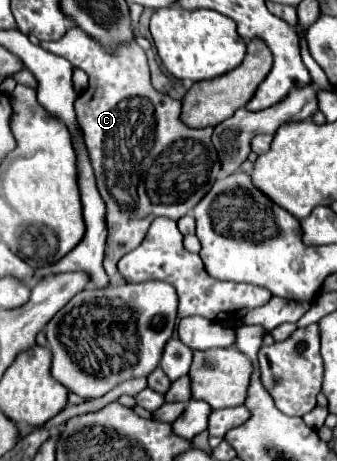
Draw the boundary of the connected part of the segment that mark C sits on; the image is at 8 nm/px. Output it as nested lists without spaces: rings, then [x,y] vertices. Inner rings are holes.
[[[71,28],[59,42],[45,42],[41,44],[41,48],[69,60],[73,66],[81,68],[89,76],[89,88],[77,96],[75,112],[97,178],[97,190],[107,210],[105,222],[109,234],[107,234],[103,268],[109,276],[113,276],[117,272],[119,258],[135,250],[143,242],[149,224],[157,216],[179,220],[181,216],[191,214],[193,208],[201,202],[201,198],[211,190],[211,184],[217,180],[221,172],[221,162],[211,142],[213,128],[193,130],[181,124],[179,120],[181,102],[157,92],[151,86],[145,52],[135,42],[117,46],[115,48],[117,52],[115,50],[107,52],[105,46],[101,46],[101,42],[97,42],[83,30]]]

